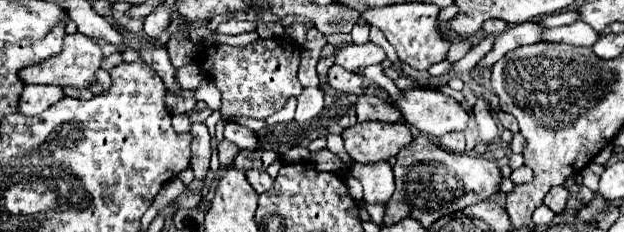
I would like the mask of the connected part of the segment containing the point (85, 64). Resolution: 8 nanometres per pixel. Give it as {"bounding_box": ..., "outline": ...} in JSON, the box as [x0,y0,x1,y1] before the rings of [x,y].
{"bounding_box":[18,33,104,89],"outline":[[[74,33],[74,35],[66,35],[64,37],[64,45],[62,45],[62,51],[38,65],[32,65],[32,67],[26,67],[18,73],[18,77],[22,79],[24,85],[58,85],[58,87],[76,87],[76,89],[82,89],[82,87],[90,87],[96,77],[94,73],[100,69],[100,63],[102,63],[104,55],[100,51],[100,47],[86,35],[82,33]]]}

